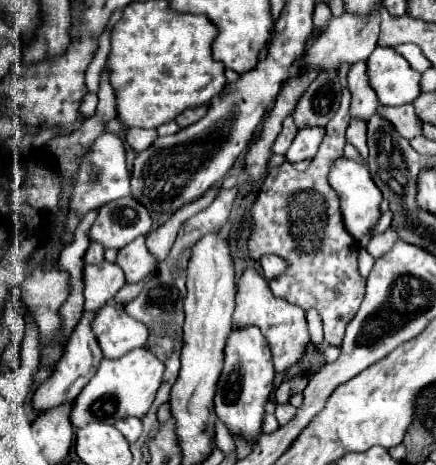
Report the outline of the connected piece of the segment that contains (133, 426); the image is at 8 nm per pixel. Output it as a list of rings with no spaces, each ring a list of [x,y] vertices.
[[[125,418],[125,420],[119,420],[115,426],[123,432],[123,436],[125,436],[131,444],[137,442],[139,436],[143,434],[143,422],[141,422],[139,418]]]

